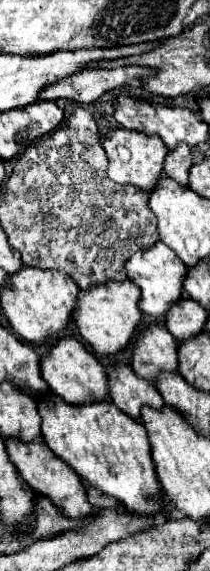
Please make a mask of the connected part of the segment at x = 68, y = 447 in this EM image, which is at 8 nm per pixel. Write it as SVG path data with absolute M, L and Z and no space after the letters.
M55 393L39 397L39 415L47 447L81 479L101 493L115 497L131 513L153 513L157 517L163 489L157 481L151 445L141 423L127 417L111 401L77 407L65 403Z

